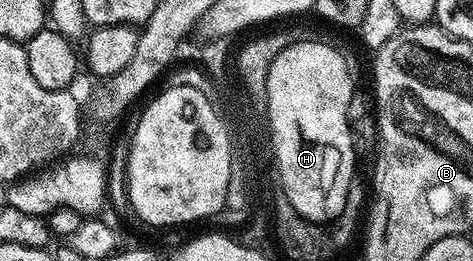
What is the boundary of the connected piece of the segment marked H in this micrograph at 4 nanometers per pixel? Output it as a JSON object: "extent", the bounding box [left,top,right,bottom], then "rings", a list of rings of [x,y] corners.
{"extent":[266,39,356,223],"rings":[[[295,39],[290,46],[284,47],[278,57],[271,65],[267,73],[267,109],[266,116],[270,125],[269,135],[275,137],[277,144],[272,148],[274,161],[278,164],[278,177],[281,188],[286,190],[287,197],[292,203],[292,207],[299,212],[307,221],[315,223],[331,223],[344,211],[344,203],[348,199],[348,187],[356,180],[354,173],[354,137],[350,134],[350,100],[354,97],[354,81],[350,78],[350,65],[346,62],[346,57],[334,45],[329,45],[326,41],[302,41]]]}

